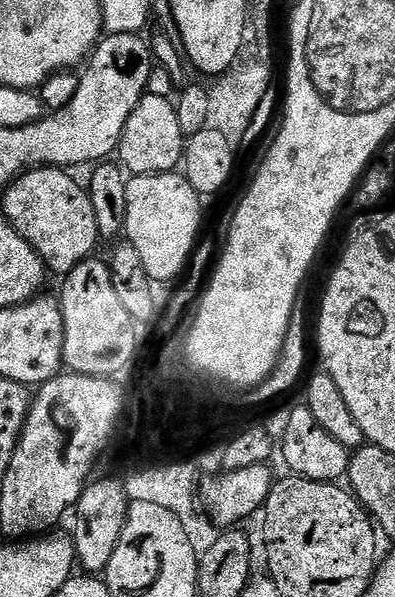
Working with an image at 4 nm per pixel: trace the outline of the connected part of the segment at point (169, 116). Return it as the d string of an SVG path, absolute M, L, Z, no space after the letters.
M146 92L135 111L131 111L127 127L123 127L119 146L120 164L133 175L172 173L182 164L186 140L182 128L179 127L176 104L168 97Z

